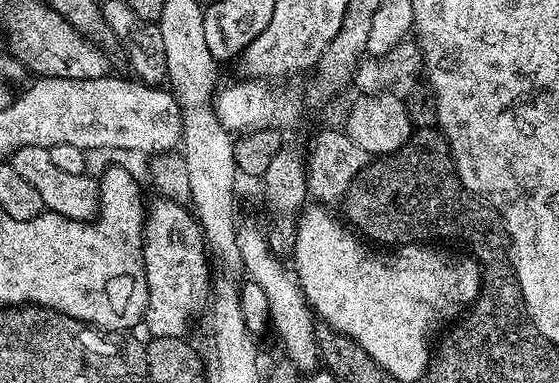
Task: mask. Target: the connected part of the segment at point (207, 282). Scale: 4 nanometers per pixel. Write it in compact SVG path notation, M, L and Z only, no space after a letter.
M159 196L158 201L150 201L146 210L146 228L142 234L142 258L148 283L148 303L144 325L150 328L150 337L163 334L175 334L180 337L186 333L194 312L205 303L212 289L212 271L206 267L208 247L193 212L183 202L169 201L167 197Z

